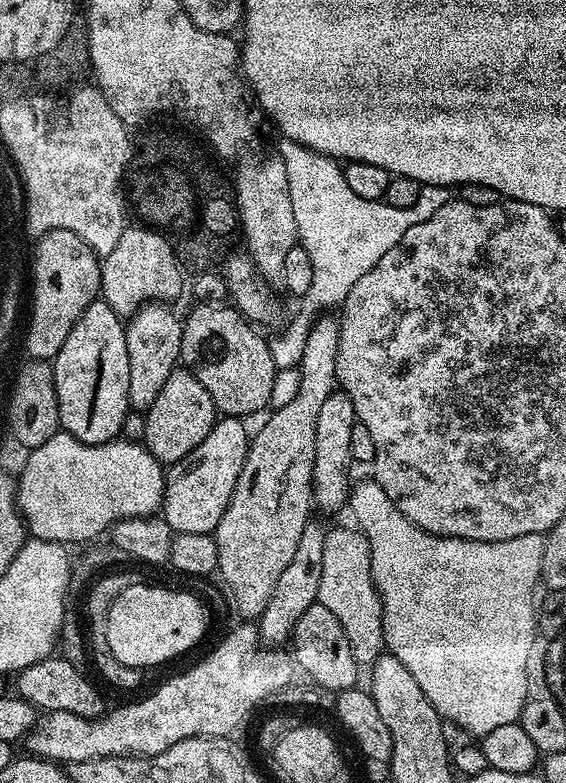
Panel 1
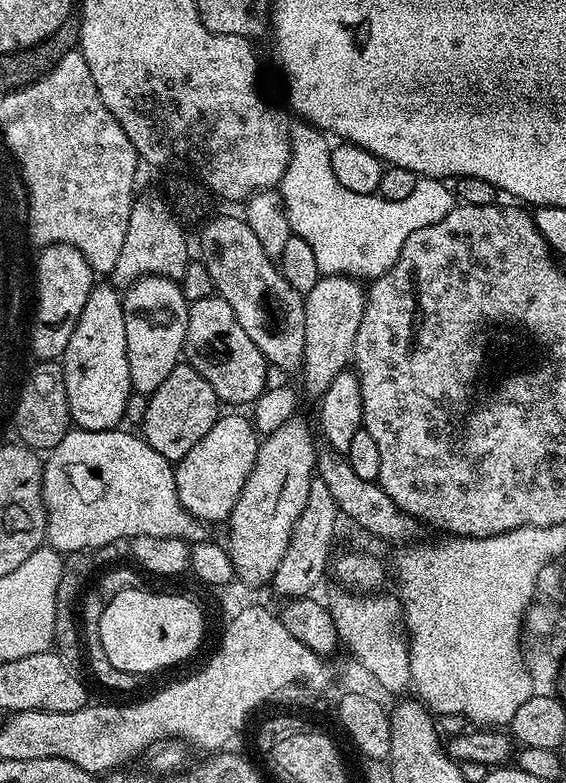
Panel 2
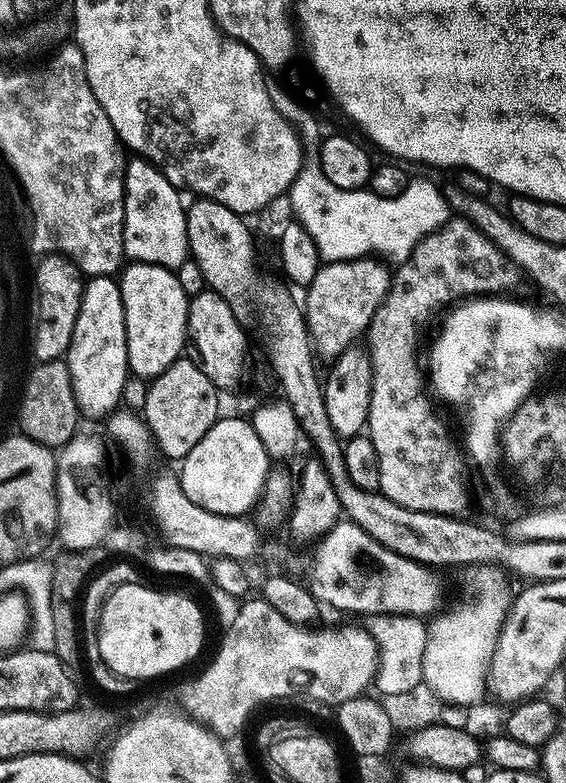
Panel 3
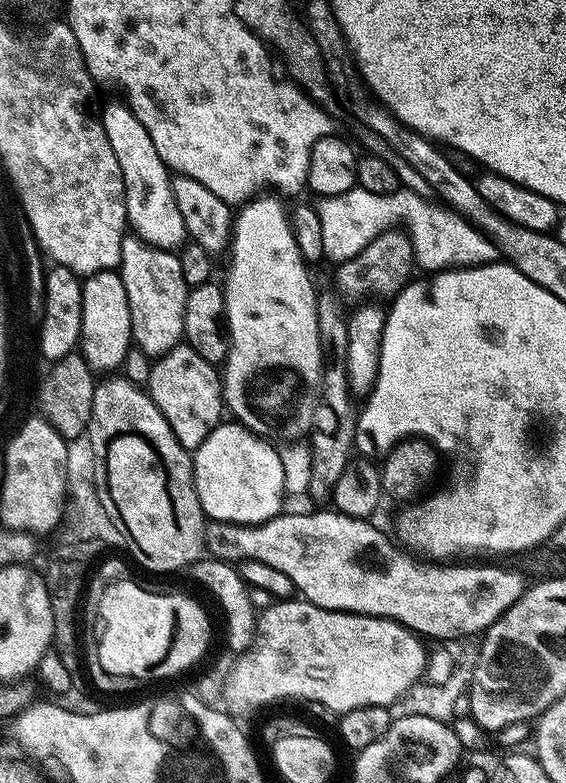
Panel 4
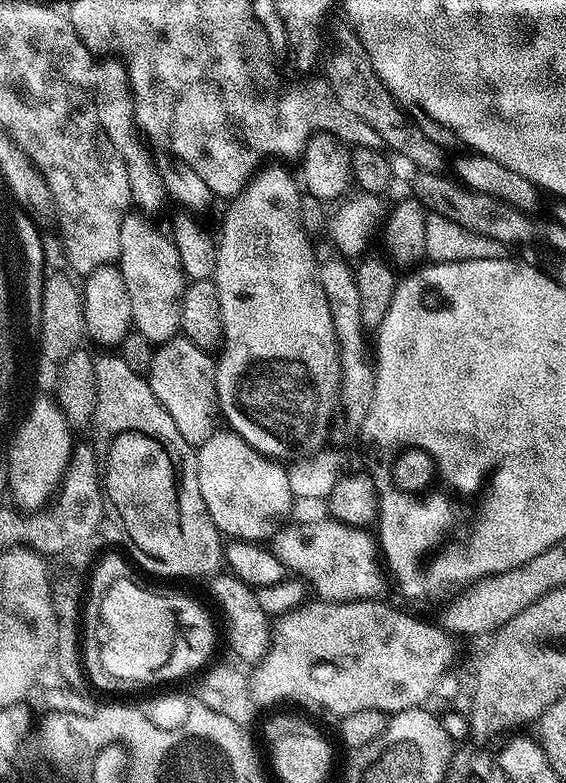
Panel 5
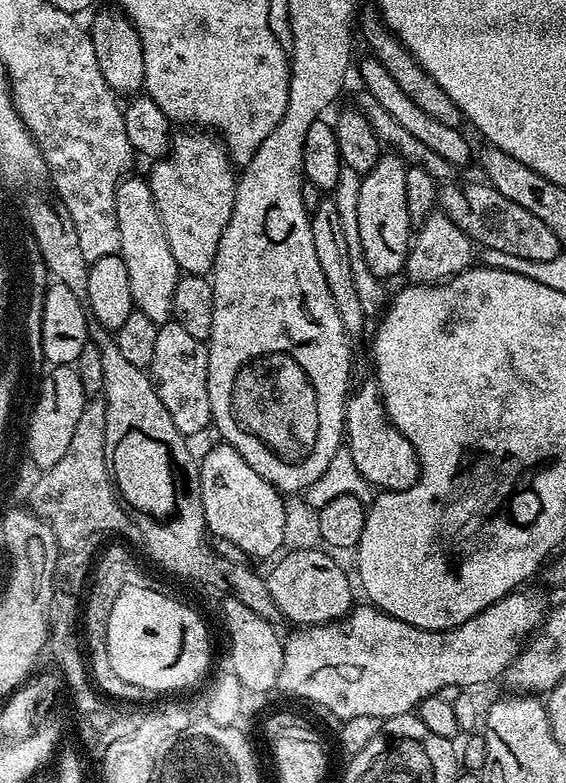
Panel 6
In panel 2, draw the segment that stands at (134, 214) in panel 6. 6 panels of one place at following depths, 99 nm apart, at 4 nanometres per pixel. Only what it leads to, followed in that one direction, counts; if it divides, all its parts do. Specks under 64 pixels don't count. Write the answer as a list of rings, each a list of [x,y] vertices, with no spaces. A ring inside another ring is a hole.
[[[141,276],[127,285],[122,299],[132,387],[137,393],[150,394],[158,390],[158,386],[166,382],[170,370],[181,363],[190,301],[182,294],[179,283],[166,276]]]

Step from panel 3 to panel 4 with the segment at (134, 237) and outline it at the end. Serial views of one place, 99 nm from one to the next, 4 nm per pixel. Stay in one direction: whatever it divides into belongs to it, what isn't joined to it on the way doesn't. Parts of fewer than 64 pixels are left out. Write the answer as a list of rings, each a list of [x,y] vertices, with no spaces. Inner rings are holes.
[[[123,102],[106,105],[104,113],[99,113],[98,119],[106,130],[106,138],[110,138],[114,158],[118,158],[122,166],[128,228],[152,248],[179,249],[185,243],[187,228],[175,202],[173,177],[162,162],[162,158],[158,158],[158,150],[154,150],[154,142],[150,142],[146,126],[138,122],[136,115]]]

